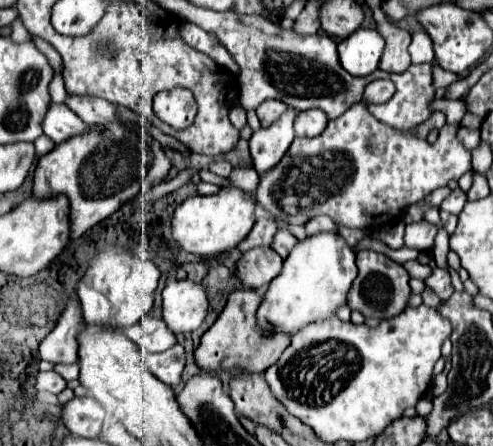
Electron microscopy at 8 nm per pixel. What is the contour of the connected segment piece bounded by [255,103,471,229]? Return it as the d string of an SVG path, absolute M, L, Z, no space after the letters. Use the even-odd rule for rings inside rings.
M357 103L357 107L351 107L339 119L329 121L327 129L321 135L311 139L295 137L285 159L281 159L281 163L273 171L269 171L265 179L261 179L255 197L277 221L307 223L315 215L329 215L345 227L375 229L391 219L397 219L403 209L431 195L435 189L445 187L451 179L457 181L471 169L471 153L465 151L465 147L461 147L461 143L457 141L457 129L457 125L443 125L437 143L429 145L427 141L415 139L415 131L405 131L405 135L389 131L389 127L377 123L377 119L373 119L373 115L369 115L369 111L365 111L365 107ZM293 167L307 167L309 173L301 179L281 179Z

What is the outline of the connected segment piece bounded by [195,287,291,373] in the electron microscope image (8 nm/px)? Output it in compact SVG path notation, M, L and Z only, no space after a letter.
M241 287L233 291L227 299L227 305L223 307L221 315L217 321L209 327L207 333L203 333L199 347L195 349L195 359L205 371L215 371L215 369L233 369L233 367L243 367L249 373L263 373L267 367L271 367L281 353L287 349L291 343L289 333L265 333L257 325L257 307L261 303L263 295L257 289Z

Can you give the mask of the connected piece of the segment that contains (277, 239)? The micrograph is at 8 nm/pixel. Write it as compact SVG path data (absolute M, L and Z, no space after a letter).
M279 229L277 235L273 237L273 251L285 259L289 255L289 251L295 247L295 243L297 243L297 239L287 229Z

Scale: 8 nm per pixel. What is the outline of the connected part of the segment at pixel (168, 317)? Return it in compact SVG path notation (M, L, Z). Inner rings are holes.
M169 277L163 289L163 321L175 333L195 331L207 315L207 295L189 279Z

